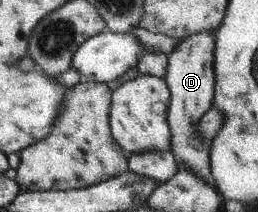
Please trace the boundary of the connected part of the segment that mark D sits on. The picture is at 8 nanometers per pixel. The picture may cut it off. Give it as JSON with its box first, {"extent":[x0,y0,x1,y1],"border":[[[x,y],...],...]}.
{"extent":[164,31,214,183],"border":[[[202,31],[182,39],[176,49],[167,56],[168,67],[164,75],[164,82],[168,87],[169,105],[166,121],[170,131],[170,150],[174,161],[180,166],[206,181],[213,183],[210,174],[210,159],[208,159],[208,143],[198,137],[198,123],[200,117],[212,106],[214,97],[213,73],[214,33]]]}

